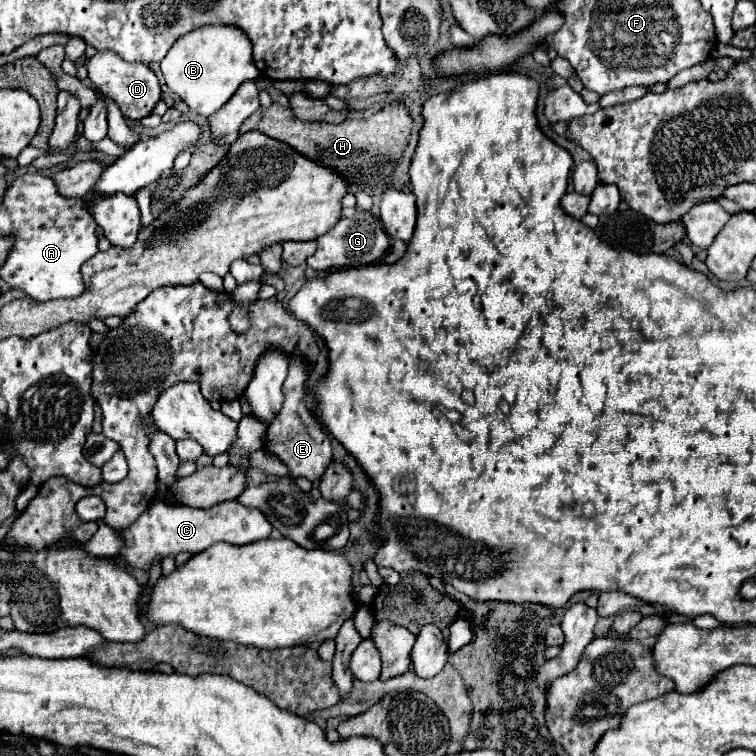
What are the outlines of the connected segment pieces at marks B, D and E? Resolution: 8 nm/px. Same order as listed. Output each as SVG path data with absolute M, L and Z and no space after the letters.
M202 26L188 36L182 36L168 50L168 56L164 56L160 66L170 92L182 98L190 110L206 118L222 108L242 82L260 76L252 60L252 44L248 36L232 26Z
M106 50L106 52L96 52L92 58L88 58L86 68L88 68L88 76L94 82L94 86L98 88L98 92L108 96L110 100L114 100L118 104L118 108L122 110L122 114L126 114L126 118L130 118L130 120L146 118L152 112L154 104L160 100L158 78L146 64L130 64L130 62L122 60L120 56L116 56L114 52Z
M300 358L290 360L288 378L282 386L284 406L282 406L280 414L268 426L268 436L266 436L264 446L268 452L272 452L288 468L292 478L304 476L310 482L314 482L314 480L320 480L320 476L324 474L324 470L332 462L332 446L330 446L330 438L320 430L320 426L312 418L312 414L308 412L308 406L302 402L306 396L302 386L304 386L308 374L310 372L308 372L308 366L304 364L304 360L300 360Z

